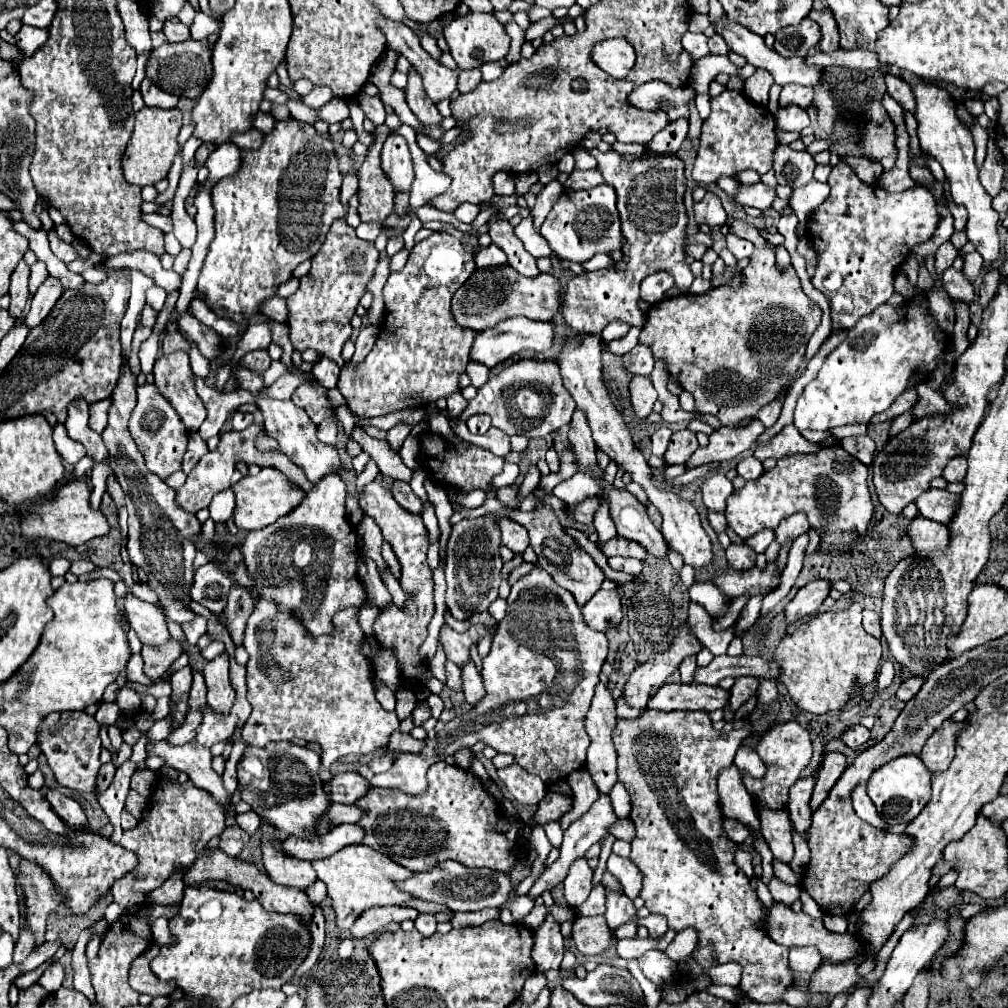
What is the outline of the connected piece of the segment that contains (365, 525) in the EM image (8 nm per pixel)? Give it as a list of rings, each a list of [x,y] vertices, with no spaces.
[[[363,514],[363,520],[357,528],[357,534],[359,534],[359,546],[363,550],[363,556],[369,556],[373,558],[377,564],[381,564],[381,546],[383,546],[383,536],[381,536],[381,530],[379,526],[375,524],[375,520],[367,514]]]

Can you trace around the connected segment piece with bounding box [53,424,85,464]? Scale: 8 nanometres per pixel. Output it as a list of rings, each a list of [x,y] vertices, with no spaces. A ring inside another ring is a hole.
[[[57,424],[53,430],[53,440],[57,446],[57,452],[65,458],[69,464],[77,464],[85,456],[85,446],[73,438],[69,438],[67,430],[63,424]]]

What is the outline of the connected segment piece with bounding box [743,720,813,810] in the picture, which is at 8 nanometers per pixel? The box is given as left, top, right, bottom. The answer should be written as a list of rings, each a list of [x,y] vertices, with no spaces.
[[[787,722],[787,724],[777,724],[773,726],[767,734],[763,734],[761,742],[755,748],[761,756],[761,760],[767,764],[767,774],[763,780],[755,780],[747,774],[743,774],[743,784],[749,790],[749,794],[753,796],[755,804],[765,804],[773,810],[783,808],[787,804],[787,796],[789,796],[789,788],[797,782],[801,770],[809,764],[811,760],[811,740],[809,740],[809,732],[799,726],[799,722]]]

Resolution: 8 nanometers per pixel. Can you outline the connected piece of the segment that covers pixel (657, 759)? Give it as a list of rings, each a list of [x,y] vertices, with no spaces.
[[[645,710],[635,722],[631,720],[619,720],[617,728],[613,730],[613,742],[615,742],[615,750],[617,750],[617,774],[619,780],[625,784],[629,796],[631,796],[631,820],[635,824],[635,838],[631,842],[631,862],[639,868],[639,872],[643,874],[643,888],[639,892],[639,896],[645,900],[645,906],[649,908],[651,914],[663,914],[669,920],[669,928],[673,928],[675,932],[681,932],[685,928],[693,928],[697,930],[697,948],[703,946],[713,946],[713,958],[717,960],[717,964],[727,964],[727,962],[737,962],[743,966],[743,978],[739,982],[739,990],[745,998],[755,1000],[755,1002],[783,1002],[783,994],[787,992],[787,988],[791,988],[795,984],[795,976],[793,970],[787,962],[787,946],[779,946],[775,942],[771,942],[771,938],[767,938],[767,934],[763,934],[763,930],[759,930],[759,922],[763,922],[763,902],[757,898],[757,892],[751,886],[751,878],[745,876],[745,872],[735,864],[735,852],[739,850],[739,844],[729,840],[727,832],[723,830],[723,810],[719,804],[719,794],[717,794],[717,776],[721,770],[731,768],[733,766],[733,758],[737,748],[741,746],[741,742],[749,736],[749,730],[731,730],[731,732],[719,732],[713,728],[713,722],[709,718],[709,712],[705,710],[695,710],[695,712],[655,712],[655,710]]]

